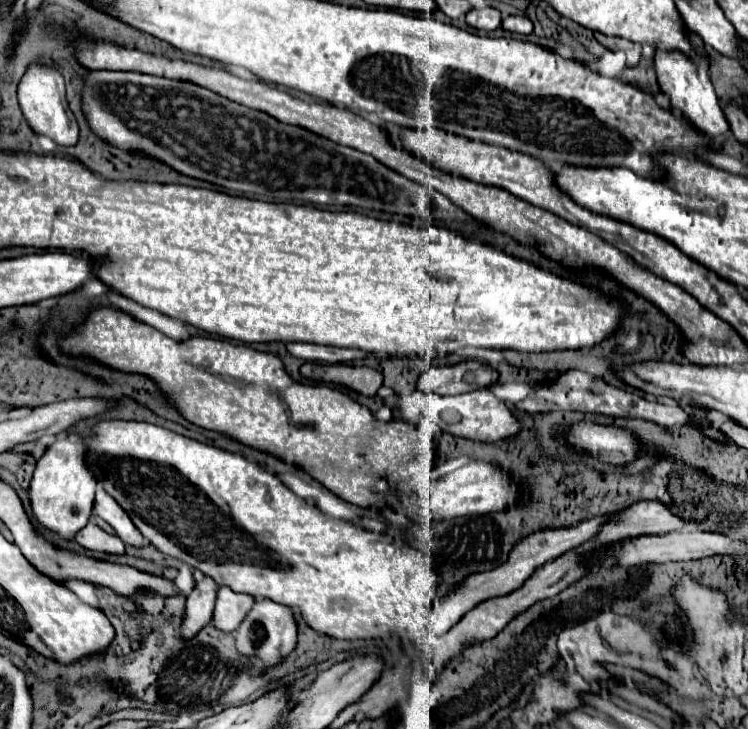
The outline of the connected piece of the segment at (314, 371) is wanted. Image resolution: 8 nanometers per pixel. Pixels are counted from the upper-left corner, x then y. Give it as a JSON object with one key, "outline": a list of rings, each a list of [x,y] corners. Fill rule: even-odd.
{"outline":[[[305,363],[301,367],[301,375],[313,381],[333,383],[349,387],[361,395],[373,397],[383,385],[383,375],[371,367],[353,367],[353,365],[319,365]]]}

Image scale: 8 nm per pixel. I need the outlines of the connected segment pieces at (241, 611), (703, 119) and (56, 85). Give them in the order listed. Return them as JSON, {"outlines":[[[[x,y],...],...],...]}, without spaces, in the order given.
{"outlines":[[[[219,587],[211,623],[217,625],[219,631],[223,631],[223,633],[231,633],[241,625],[241,621],[245,619],[245,615],[253,607],[253,603],[255,603],[253,597],[249,599],[247,595],[235,593],[229,587]]],[[[657,51],[655,53],[655,71],[657,71],[657,81],[661,91],[671,99],[671,105],[697,127],[697,131],[705,131],[709,137],[721,137],[729,131],[729,123],[725,119],[723,109],[719,107],[719,99],[713,91],[711,79],[707,75],[709,67],[705,67],[705,61],[693,61],[681,51]]],[[[33,63],[29,67],[29,71],[25,73],[25,77],[21,79],[17,95],[19,95],[19,105],[23,111],[23,117],[27,119],[29,127],[35,133],[53,139],[61,147],[71,147],[77,143],[79,129],[77,129],[77,121],[75,121],[73,113],[67,107],[65,83],[63,83],[63,77],[59,71],[55,71],[53,67],[41,65],[41,63]]]]}

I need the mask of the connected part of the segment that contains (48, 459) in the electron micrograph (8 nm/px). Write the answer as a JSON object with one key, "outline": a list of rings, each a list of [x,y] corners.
{"outline":[[[59,435],[57,441],[39,459],[31,479],[29,499],[31,513],[37,525],[57,533],[65,541],[73,541],[75,533],[87,525],[95,499],[95,479],[85,465],[85,441],[69,435]]]}

